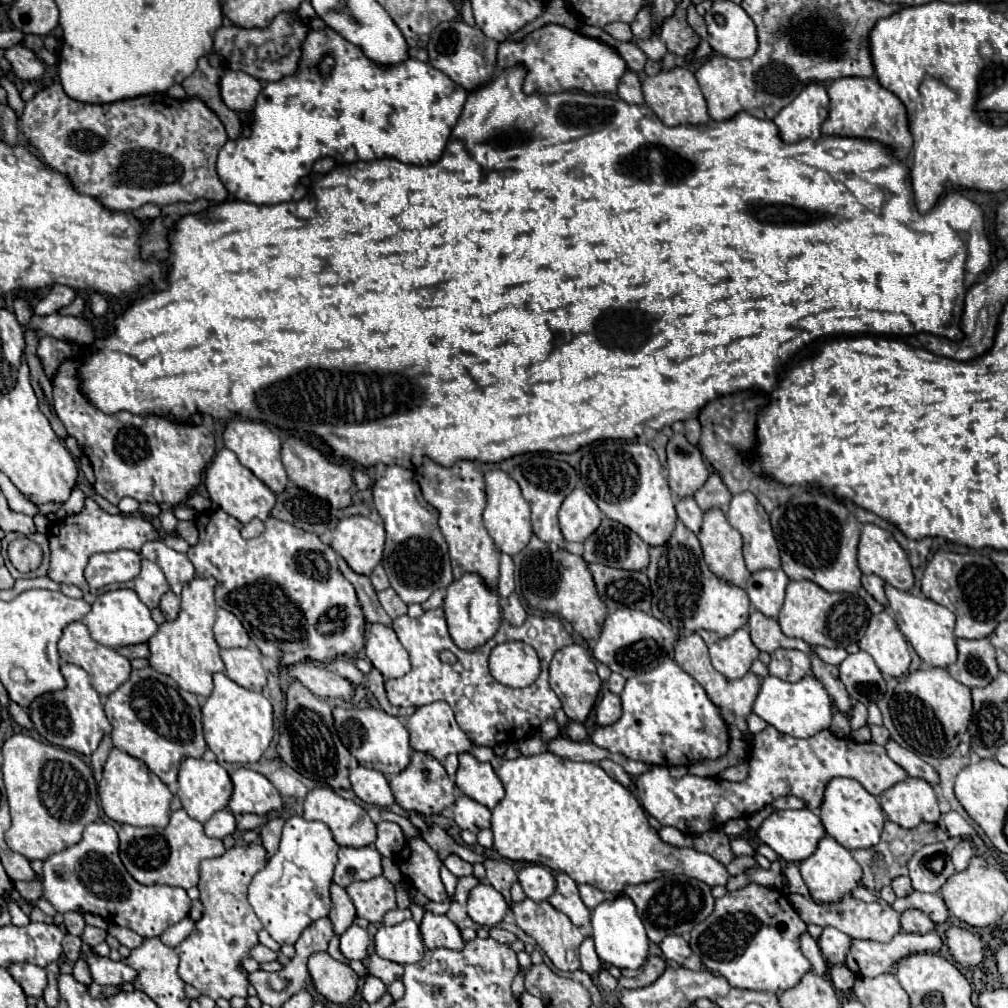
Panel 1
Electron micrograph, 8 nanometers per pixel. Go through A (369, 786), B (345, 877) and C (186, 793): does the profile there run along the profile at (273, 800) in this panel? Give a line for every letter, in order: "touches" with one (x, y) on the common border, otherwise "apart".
A: apart
B: apart
C: touches (232, 789)

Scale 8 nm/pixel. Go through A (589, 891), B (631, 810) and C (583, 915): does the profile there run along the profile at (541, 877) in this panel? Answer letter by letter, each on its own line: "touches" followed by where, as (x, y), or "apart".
A: apart
B: touches (541, 865)
C: touches (555, 888)

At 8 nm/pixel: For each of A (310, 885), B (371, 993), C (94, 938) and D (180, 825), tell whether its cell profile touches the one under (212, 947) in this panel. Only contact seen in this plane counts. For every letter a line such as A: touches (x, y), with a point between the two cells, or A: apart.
A: touches (247, 896)
B: apart
C: apart
D: touches (204, 859)

